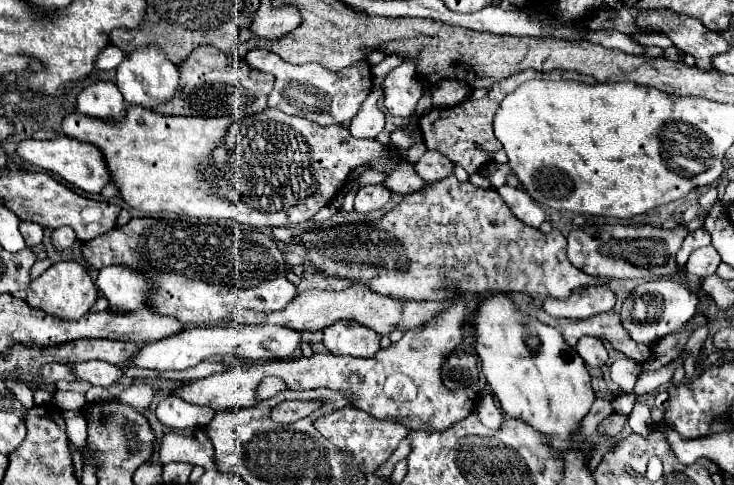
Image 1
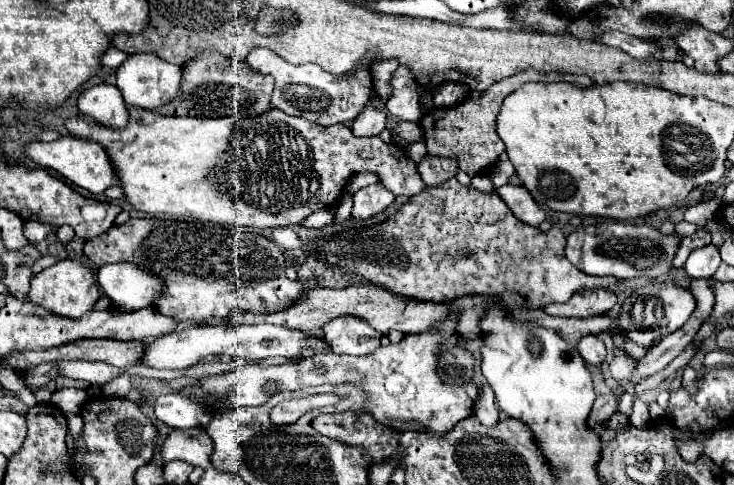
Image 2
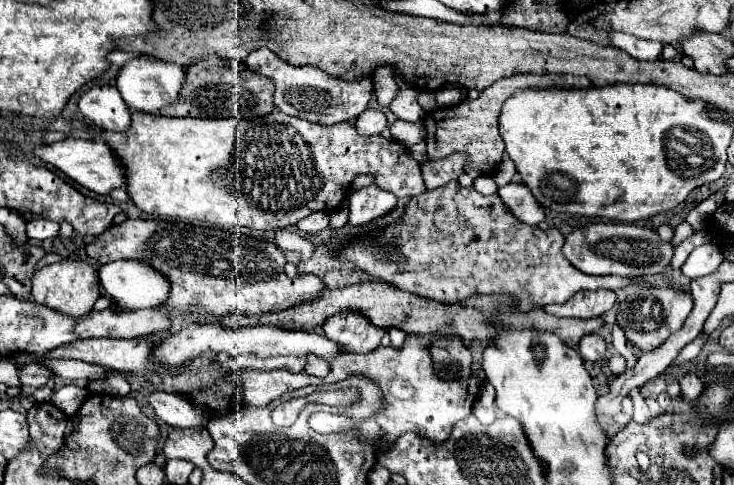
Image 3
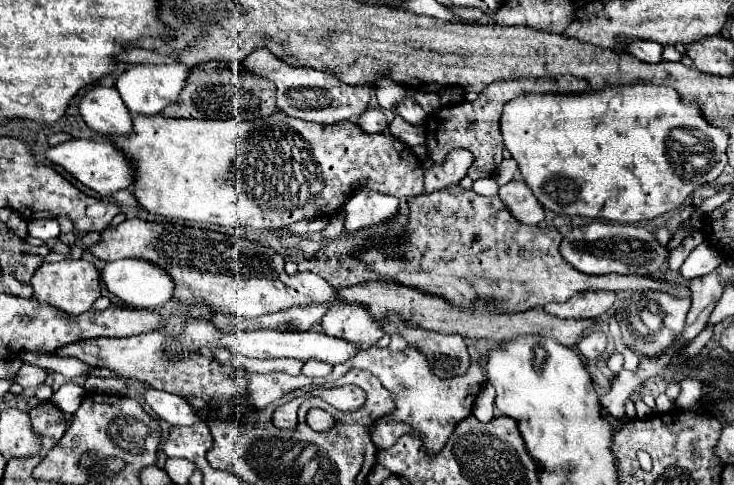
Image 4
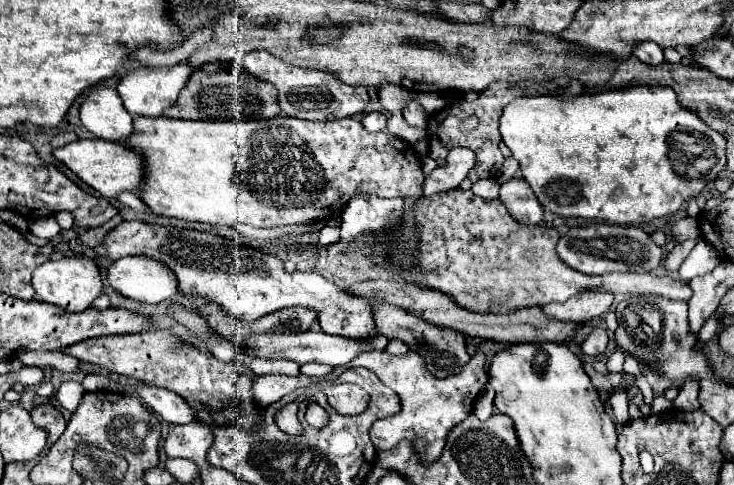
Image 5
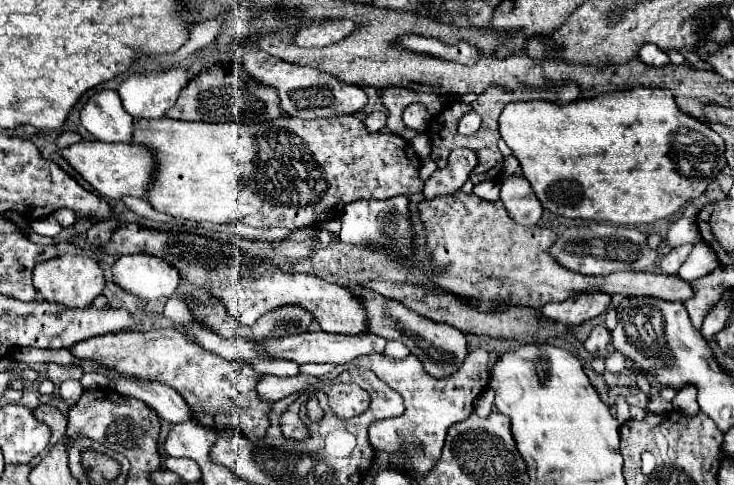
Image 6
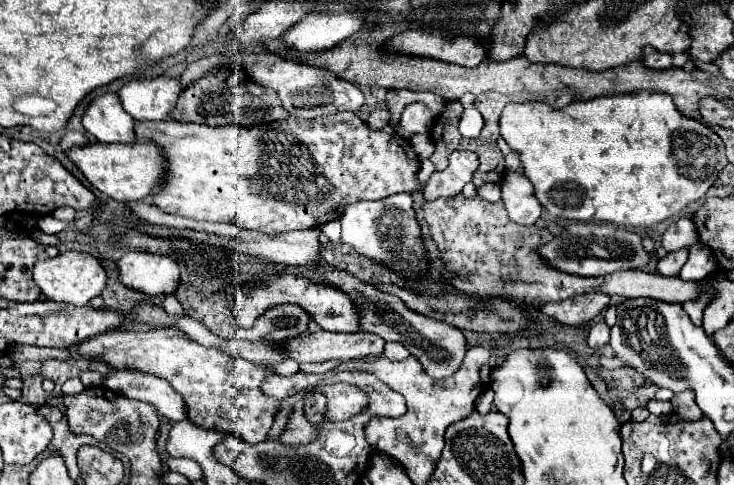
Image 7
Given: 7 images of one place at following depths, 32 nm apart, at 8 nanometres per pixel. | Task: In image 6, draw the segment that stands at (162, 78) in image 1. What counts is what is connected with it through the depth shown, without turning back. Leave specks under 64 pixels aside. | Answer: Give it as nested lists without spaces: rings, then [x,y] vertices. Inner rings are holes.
[[[164,70],[154,74],[130,74],[118,94],[124,110],[136,118],[158,120],[176,104],[180,90],[186,86],[186,70]]]

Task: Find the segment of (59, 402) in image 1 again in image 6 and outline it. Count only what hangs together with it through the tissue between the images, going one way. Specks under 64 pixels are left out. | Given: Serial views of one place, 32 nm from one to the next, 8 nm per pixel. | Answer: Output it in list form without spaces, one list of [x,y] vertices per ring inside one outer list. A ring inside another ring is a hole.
[[[66,380],[62,386],[60,386],[60,396],[62,400],[70,400],[70,404],[76,402],[76,398],[84,392],[80,380]]]

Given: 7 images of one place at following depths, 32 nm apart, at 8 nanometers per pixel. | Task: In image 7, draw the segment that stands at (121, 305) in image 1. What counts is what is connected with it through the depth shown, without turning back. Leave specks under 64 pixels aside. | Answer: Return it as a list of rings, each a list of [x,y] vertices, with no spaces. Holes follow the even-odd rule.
[[[126,252],[118,260],[120,280],[152,296],[174,294],[180,284],[180,268],[168,256],[152,252]]]

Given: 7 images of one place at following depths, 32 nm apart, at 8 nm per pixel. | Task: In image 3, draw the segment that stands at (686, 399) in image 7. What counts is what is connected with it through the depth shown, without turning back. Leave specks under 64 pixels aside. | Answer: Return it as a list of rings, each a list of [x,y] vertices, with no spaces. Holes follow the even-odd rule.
[[[686,374],[682,380],[680,380],[680,388],[682,388],[682,398],[688,400],[688,402],[694,402],[702,390],[702,382],[698,380],[698,376],[694,374]]]

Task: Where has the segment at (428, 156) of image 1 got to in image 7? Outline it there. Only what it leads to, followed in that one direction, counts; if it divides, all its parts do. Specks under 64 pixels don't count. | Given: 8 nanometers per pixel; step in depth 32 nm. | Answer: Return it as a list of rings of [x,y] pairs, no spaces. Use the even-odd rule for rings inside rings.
[[[456,150],[450,156],[450,166],[442,172],[434,172],[424,188],[426,202],[438,198],[452,198],[462,192],[462,188],[472,182],[474,172],[478,170],[478,156],[468,150]]]

